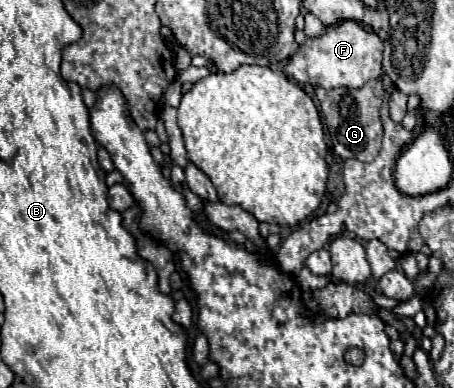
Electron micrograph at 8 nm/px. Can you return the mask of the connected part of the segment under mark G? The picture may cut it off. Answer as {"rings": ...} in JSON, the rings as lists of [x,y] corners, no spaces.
{"rings":[[[382,78],[368,80],[362,88],[350,90],[350,88],[332,88],[326,90],[322,86],[314,86],[316,98],[320,102],[320,112],[324,116],[324,122],[328,126],[330,138],[332,138],[332,148],[342,160],[356,158],[360,162],[372,162],[382,144],[384,128],[380,120],[380,108],[382,108],[382,98],[384,98],[384,88],[382,88]]]}

